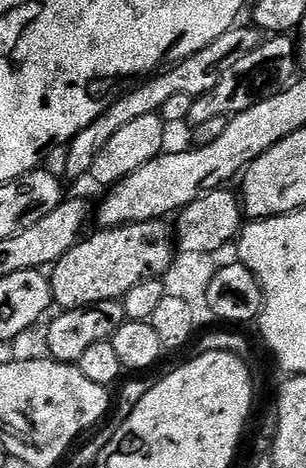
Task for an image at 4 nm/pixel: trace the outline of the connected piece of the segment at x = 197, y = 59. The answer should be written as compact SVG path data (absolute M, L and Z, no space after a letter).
M254 27L230 29L225 31L225 35L213 39L213 43L201 47L201 51L189 55L183 61L172 64L168 73L160 72L155 75L160 75L160 77L152 76L147 79L152 79L152 81L144 80L139 83L144 83L144 85L129 90L124 97L116 96L111 104L104 108L103 114L93 123L89 123L89 127L81 130L66 146L68 175L86 178L93 167L93 159L97 155L101 155L101 147L105 147L105 143L109 143L109 139L113 139L113 135L117 135L117 131L121 131L121 127L125 127L125 123L133 123L133 119L141 119L141 115L159 113L163 108L163 104L172 95L189 95L194 99L213 91L213 87L217 87L217 83L221 83L221 79L225 79L227 72L240 59L245 59L245 55L249 55L249 51L253 51L259 45L260 40L260 30Z

